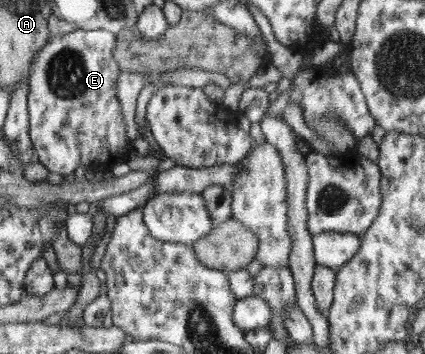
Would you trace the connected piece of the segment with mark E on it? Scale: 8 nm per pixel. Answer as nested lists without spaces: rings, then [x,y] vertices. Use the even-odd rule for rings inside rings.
[[[76,29],[70,31],[68,34],[54,35],[53,40],[49,41],[49,44],[38,52],[36,59],[30,69],[29,77],[29,134],[33,140],[34,149],[37,150],[37,161],[42,163],[50,173],[60,173],[64,177],[74,173],[80,165],[87,166],[90,169],[92,163],[96,167],[104,165],[100,161],[92,161],[92,159],[123,159],[127,160],[130,155],[134,155],[134,146],[126,136],[126,123],[124,123],[124,113],[122,112],[122,105],[118,100],[118,96],[115,94],[116,83],[118,82],[118,74],[122,73],[123,69],[121,65],[118,65],[117,58],[114,57],[114,49],[117,48],[118,33],[112,33],[110,30],[81,30]]]

